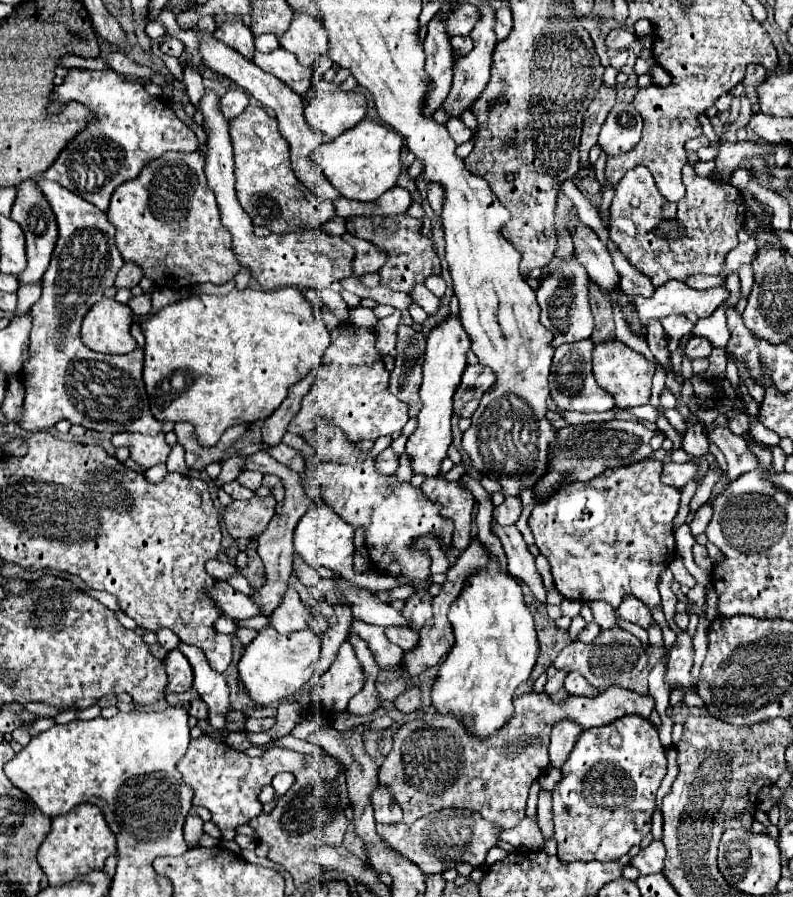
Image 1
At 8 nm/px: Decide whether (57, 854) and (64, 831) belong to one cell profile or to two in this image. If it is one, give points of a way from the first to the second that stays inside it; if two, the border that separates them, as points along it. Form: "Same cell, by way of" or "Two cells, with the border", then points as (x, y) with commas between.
Same cell, by way of (62, 843)

